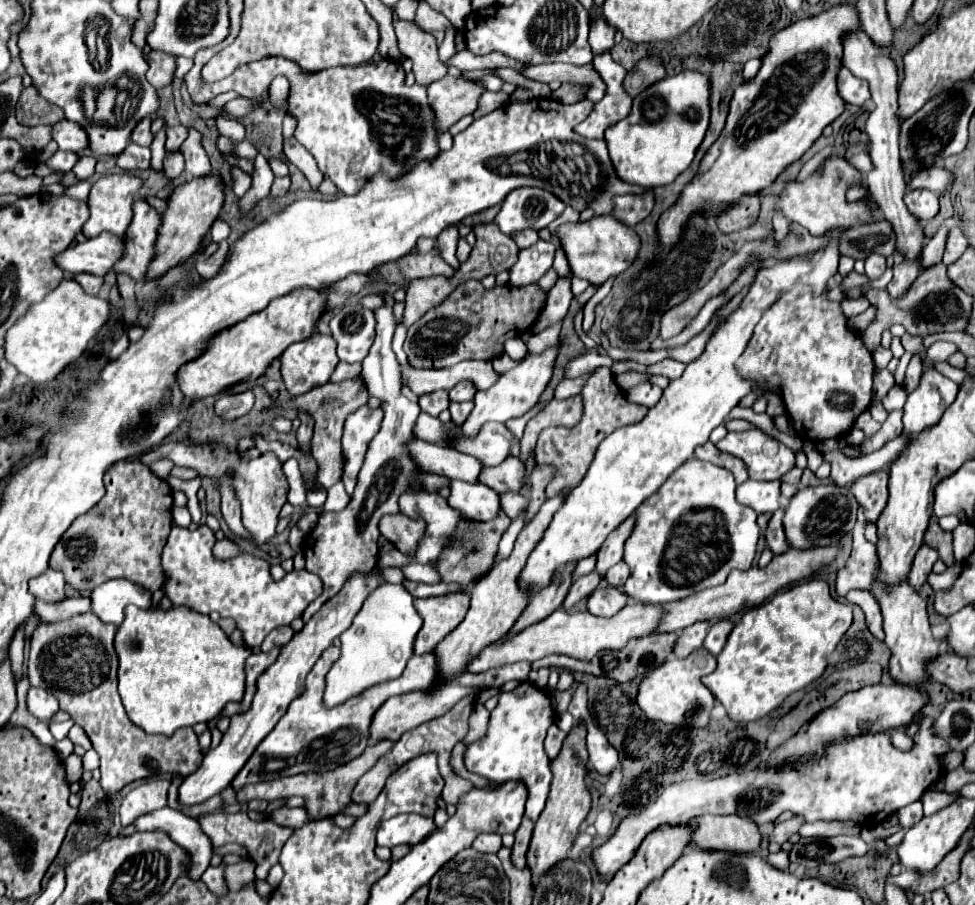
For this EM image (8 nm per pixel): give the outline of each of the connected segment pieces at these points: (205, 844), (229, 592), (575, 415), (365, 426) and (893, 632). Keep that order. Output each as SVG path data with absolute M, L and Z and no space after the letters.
M170 807L144 813L140 819L134 821L136 831L166 831L172 841L184 847L192 855L192 867L186 873L188 879L198 881L200 875L210 865L210 839L202 833L196 819L186 817L180 811Z
M204 525L196 531L188 531L184 527L174 527L168 543L162 551L162 567L166 573L168 587L184 587L186 583L186 599L170 599L174 605L188 607L196 613L218 613L220 617L232 617L238 629L244 633L244 643L250 649L258 649L264 637L280 627L290 625L298 619L304 609L322 593L320 577L310 571L292 571L286 573L284 579L274 581L270 577L270 565L264 559L252 555L238 555L234 559L218 561L212 555L216 539L214 533Z
M568 397L564 401L548 401L544 409L540 409L528 423L524 429L524 437L520 439L520 461L526 463L526 459L530 457L530 453L534 451L536 439L540 435L542 429L552 427L552 425L562 425L562 427L574 427L580 421L582 415L582 399L576 397Z
M362 405L354 413L350 413L345 420L341 446L346 457L346 467L344 467L342 479L348 495L352 495L354 491L356 475L362 467L368 443L378 433L382 417L384 417L384 411L380 407L374 409L370 405Z
M874 579L870 585L870 593L876 597L882 609L884 631L886 631L884 643L892 651L892 659L890 659L892 679L900 685L924 687L922 681L928 677L926 663L938 655L938 647L940 647L940 641L936 641L930 633L926 601L908 585L908 581L900 581L898 585L886 585Z

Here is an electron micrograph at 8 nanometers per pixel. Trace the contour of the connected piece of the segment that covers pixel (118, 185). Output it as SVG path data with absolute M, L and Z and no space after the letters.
M114 173L114 175L104 175L100 177L92 189L90 189L90 197L88 197L88 209L90 209L90 217L84 223L82 233L92 239L100 233L112 233L112 235L124 235L130 221L132 221L132 203L136 199L136 191L140 189L142 181L134 175L128 173Z

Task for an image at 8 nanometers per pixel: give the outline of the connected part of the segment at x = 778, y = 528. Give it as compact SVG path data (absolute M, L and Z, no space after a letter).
M780 507L778 511L774 511L770 515L770 521L768 521L768 527L764 531L764 537L766 537L766 543L770 547L770 551L774 555L782 553L788 549L788 543L786 543L786 535L784 535L784 529L782 529L782 515L784 515L784 507Z

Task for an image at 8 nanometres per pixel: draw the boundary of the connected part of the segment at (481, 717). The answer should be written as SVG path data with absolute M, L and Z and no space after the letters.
M476 701L474 705L474 711L472 711L472 717L470 717L470 731L468 735L464 737L466 743L472 743L476 741L478 737L484 737L486 729L488 729L488 719L490 719L490 713L486 711L486 707L482 703Z

